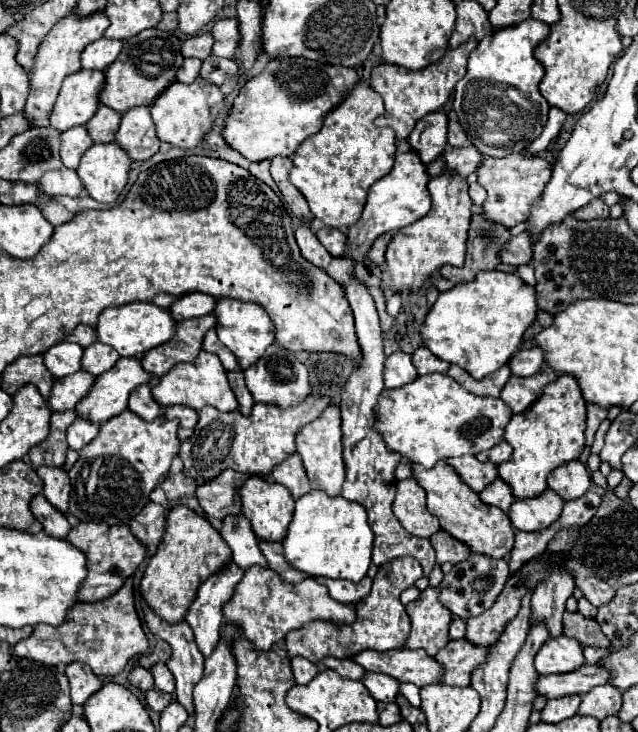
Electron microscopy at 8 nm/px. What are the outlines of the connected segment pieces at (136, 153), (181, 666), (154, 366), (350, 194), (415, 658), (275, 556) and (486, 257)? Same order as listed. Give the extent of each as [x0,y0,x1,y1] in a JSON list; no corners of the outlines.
[[114,106,160,162],[142,600,204,714],[142,314,216,378],[290,78,396,228],[352,650,442,686],[258,540,308,582],[438,214,510,282]]

